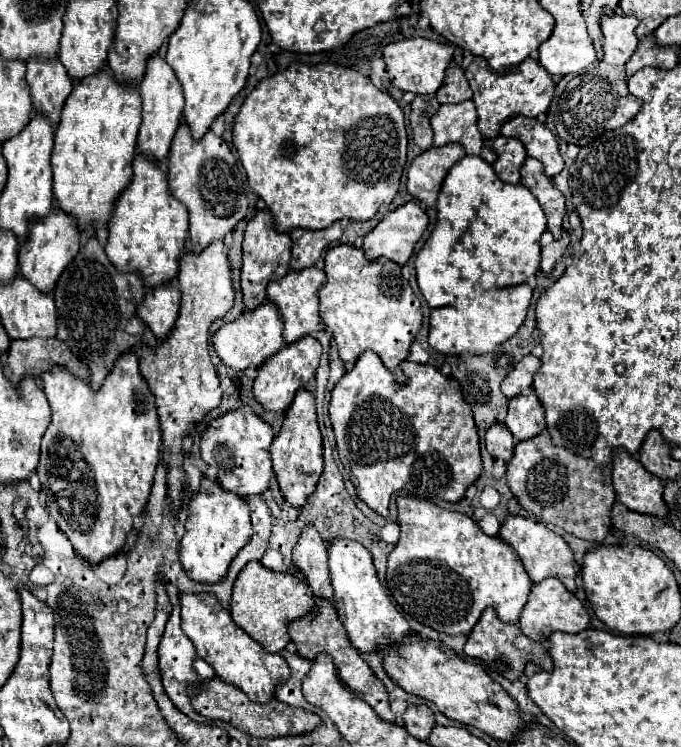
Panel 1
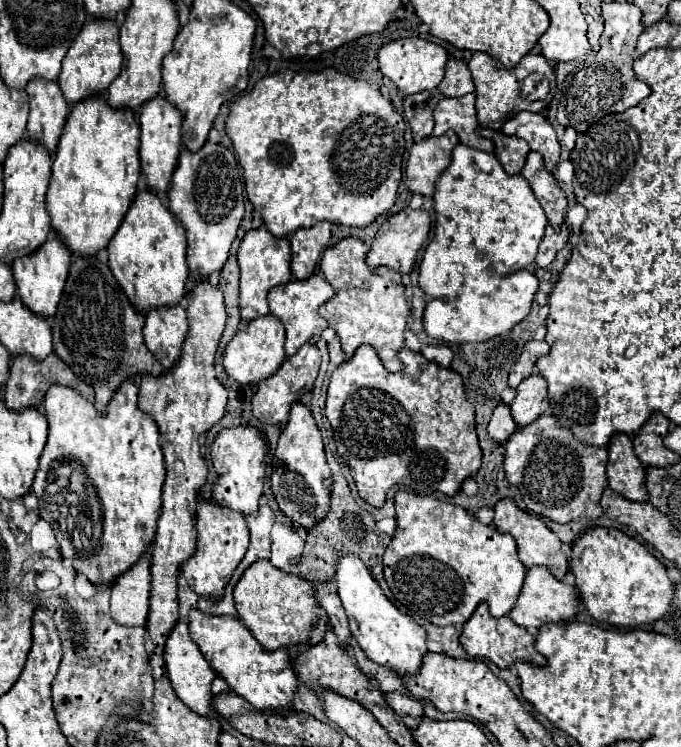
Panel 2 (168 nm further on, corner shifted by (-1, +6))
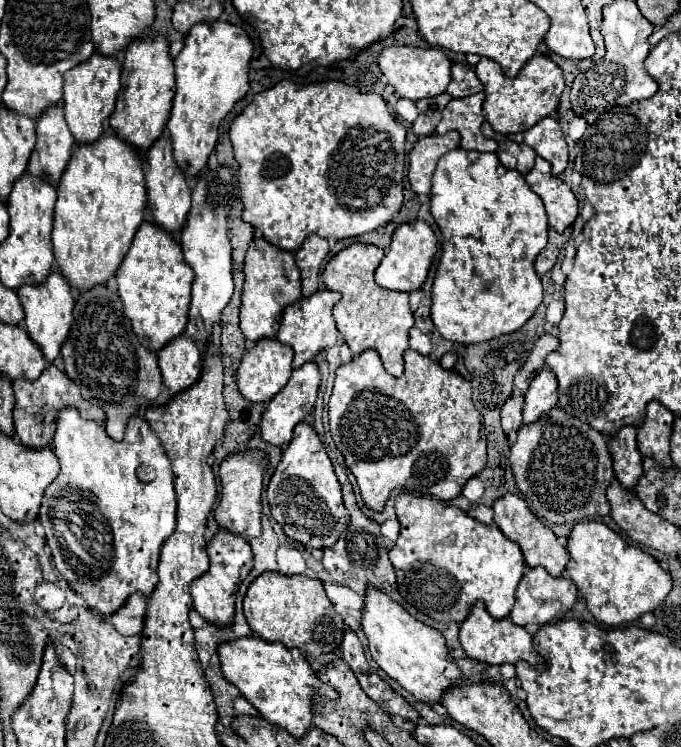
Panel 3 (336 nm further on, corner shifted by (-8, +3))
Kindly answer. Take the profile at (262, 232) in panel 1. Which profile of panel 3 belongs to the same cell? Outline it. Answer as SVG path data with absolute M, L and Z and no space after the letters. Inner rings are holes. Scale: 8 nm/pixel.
M265 238L253 240L245 256L243 272L245 272L245 284L239 312L239 328L245 340L251 342L259 342L263 338L275 338L283 310L295 304L297 298L301 298L301 278L293 254L283 252L281 248L269 244Z

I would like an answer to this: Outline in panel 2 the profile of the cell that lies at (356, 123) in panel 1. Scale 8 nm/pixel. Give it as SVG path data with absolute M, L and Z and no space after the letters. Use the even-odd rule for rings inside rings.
M332 67L322 69L322 71L292 71L284 69L274 75L268 75L260 79L252 91L244 93L230 105L230 113L226 117L226 133L232 139L236 157L244 169L244 181L246 181L246 193L254 209L262 213L262 219L272 235L286 237L294 233L298 227L312 227L318 221L332 221L332 223L342 223L348 227L366 227L370 225L378 215L388 211L398 193L398 185L402 179L402 157L404 157L404 131L406 123L404 117L394 109L390 99L386 99L380 89L364 79L354 79L350 75L344 75Z

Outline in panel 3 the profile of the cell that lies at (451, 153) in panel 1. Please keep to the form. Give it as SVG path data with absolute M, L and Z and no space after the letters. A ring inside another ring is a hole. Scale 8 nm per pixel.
M455 130L443 136L431 134L417 140L413 150L409 152L409 174L407 174L411 188L417 194L431 192L431 176L435 172L435 164L445 152L455 148L459 148L459 132Z

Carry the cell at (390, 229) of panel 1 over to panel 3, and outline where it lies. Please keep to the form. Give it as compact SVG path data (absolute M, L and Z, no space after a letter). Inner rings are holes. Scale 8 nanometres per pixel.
M413 220L413 222L401 224L401 226L397 226L391 246L375 272L375 282L387 290L399 290L399 292L419 290L423 286L423 282L427 280L435 252L437 252L437 238L433 234L433 230L429 228L429 224L425 224L423 220Z

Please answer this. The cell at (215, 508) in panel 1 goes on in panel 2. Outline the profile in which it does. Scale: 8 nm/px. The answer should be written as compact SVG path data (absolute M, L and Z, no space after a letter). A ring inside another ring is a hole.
M198 499L198 511L196 511L196 525L198 525L198 541L196 541L196 551L190 559L182 563L182 575L186 577L188 585L204 597L222 597L224 587L228 579L232 577L236 565L242 561L246 549L248 549L248 539L250 531L246 525L246 515L218 507L218 503L208 501L208 499Z

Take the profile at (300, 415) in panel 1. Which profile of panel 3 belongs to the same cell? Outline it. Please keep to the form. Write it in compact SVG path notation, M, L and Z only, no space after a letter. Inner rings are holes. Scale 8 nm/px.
M305 422L297 424L293 440L283 450L281 462L267 486L267 500L271 514L281 524L285 536L307 548L333 546L349 526L349 512L341 500L339 480L313 426Z

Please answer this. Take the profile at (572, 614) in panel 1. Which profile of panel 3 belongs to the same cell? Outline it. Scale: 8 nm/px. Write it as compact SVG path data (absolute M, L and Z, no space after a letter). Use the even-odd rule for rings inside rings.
M529 568L517 586L515 604L511 608L509 618L517 626L525 626L529 622L543 626L543 624L561 620L565 616L565 612L569 612L573 608L575 600L577 600L577 586L569 578L549 576L549 572L545 572L545 568Z

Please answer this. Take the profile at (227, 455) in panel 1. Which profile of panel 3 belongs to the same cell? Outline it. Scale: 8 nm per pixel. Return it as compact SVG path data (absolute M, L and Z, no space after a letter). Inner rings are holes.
M251 450L251 452L237 452L229 456L229 460L223 460L219 466L219 478L221 478L221 500L215 510L217 524L233 534L239 534L243 538L255 538L261 536L261 490L263 490L263 474L267 466L261 466L263 452Z

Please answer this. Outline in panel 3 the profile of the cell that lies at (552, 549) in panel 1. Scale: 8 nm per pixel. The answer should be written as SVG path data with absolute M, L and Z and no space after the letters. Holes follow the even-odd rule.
M505 494L503 498L495 500L493 502L493 520L495 524L499 526L499 530L509 538L513 540L515 544L519 544L521 552L523 552L523 558L527 562L527 566L535 568L535 566L543 566L551 576L561 576L567 562L569 562L569 552L565 550L565 546L561 546L557 542L557 536L553 534L553 530L549 526L545 526L525 504L525 500L521 500L519 496L515 494Z

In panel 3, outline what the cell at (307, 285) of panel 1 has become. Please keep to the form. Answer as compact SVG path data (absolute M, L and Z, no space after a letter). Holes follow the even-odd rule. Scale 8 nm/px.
M319 290L309 298L301 298L299 302L295 302L293 306L285 308L283 312L283 320L279 324L279 332L277 332L277 340L285 346L291 346L295 352L295 360L293 360L293 368L301 368L305 362L313 360L321 350L327 350L331 346L335 346L337 342L337 326L333 320L333 306L339 302L339 292L331 292L331 290Z

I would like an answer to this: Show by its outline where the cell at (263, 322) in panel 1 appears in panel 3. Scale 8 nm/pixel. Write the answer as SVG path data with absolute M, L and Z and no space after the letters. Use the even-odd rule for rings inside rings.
M261 340L255 344L255 348L247 350L241 366L237 370L237 386L241 396L245 396L251 402L269 402L281 388L285 388L287 380L291 378L291 362L293 362L293 350L289 346L283 346L277 340Z

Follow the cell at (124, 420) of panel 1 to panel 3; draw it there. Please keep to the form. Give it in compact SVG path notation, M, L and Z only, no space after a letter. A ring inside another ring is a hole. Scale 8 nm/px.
M65 408L61 414L59 414L59 420L57 420L57 432L55 432L55 438L53 438L53 452L55 456L59 458L59 464L61 464L61 474L53 480L53 484L45 490L45 496L43 496L43 504L41 504L41 512L39 512L39 522L43 524L45 528L45 540L47 540L47 546L51 548L51 556L53 556L53 564L55 568L59 570L59 574L67 580L67 584L71 586L73 592L81 594L87 608L99 612L103 618L109 618L111 614L115 614L127 600L131 594L135 592L141 592L145 596L149 596L153 592L153 588L157 586L157 562L159 562L159 550L161 550L161 544L173 534L175 530L175 490L173 490L173 474L171 474L171 464L165 456L165 450L161 448L161 442L157 440L155 432L149 428L149 424L139 418L139 416L133 416L127 424L127 432L125 432L125 440L121 442L115 442L107 436L105 428L99 424L99 422L91 422L91 420L83 420L81 414L75 410L75 408Z

